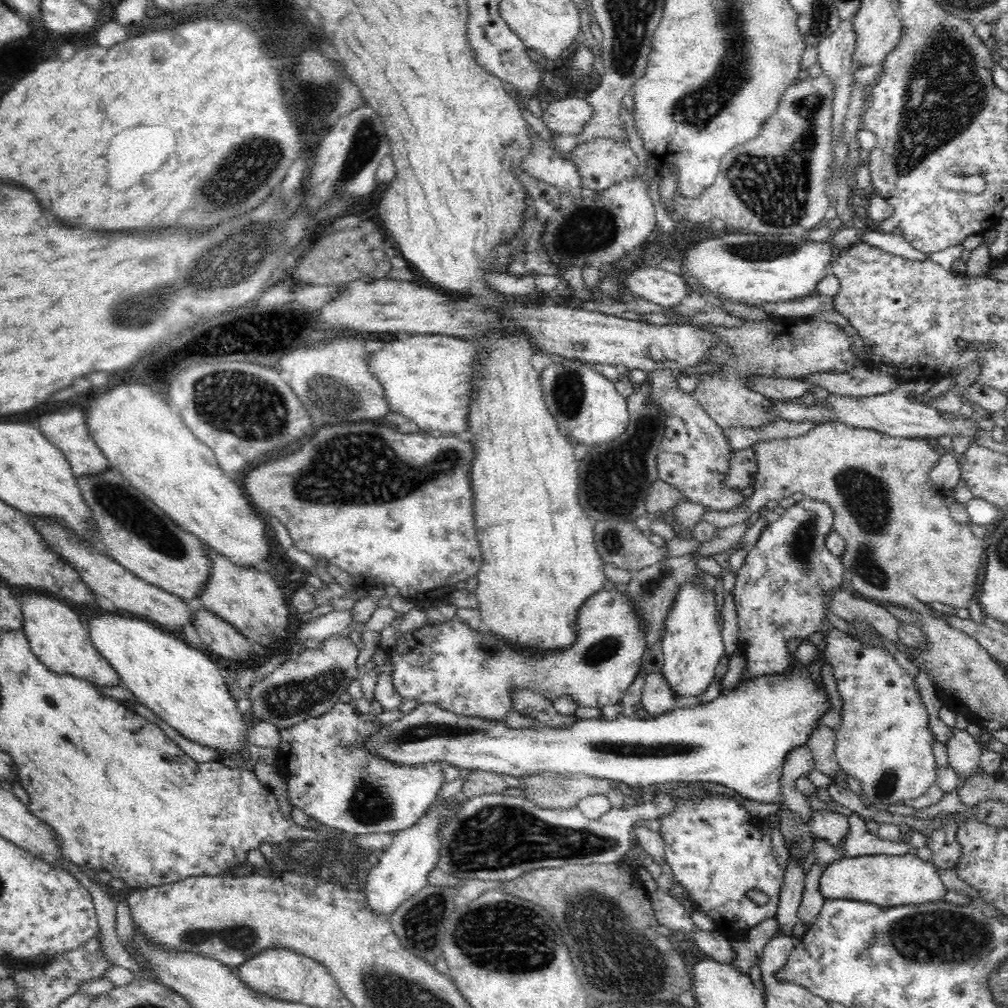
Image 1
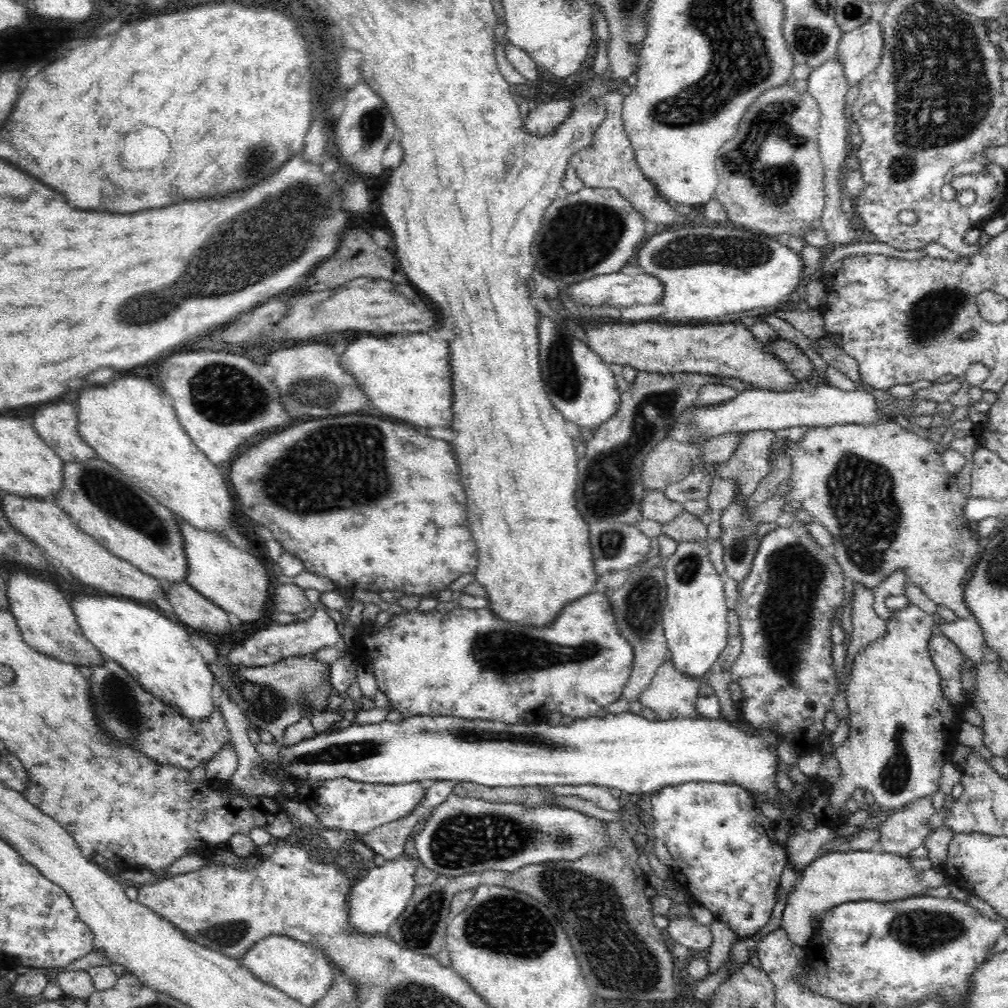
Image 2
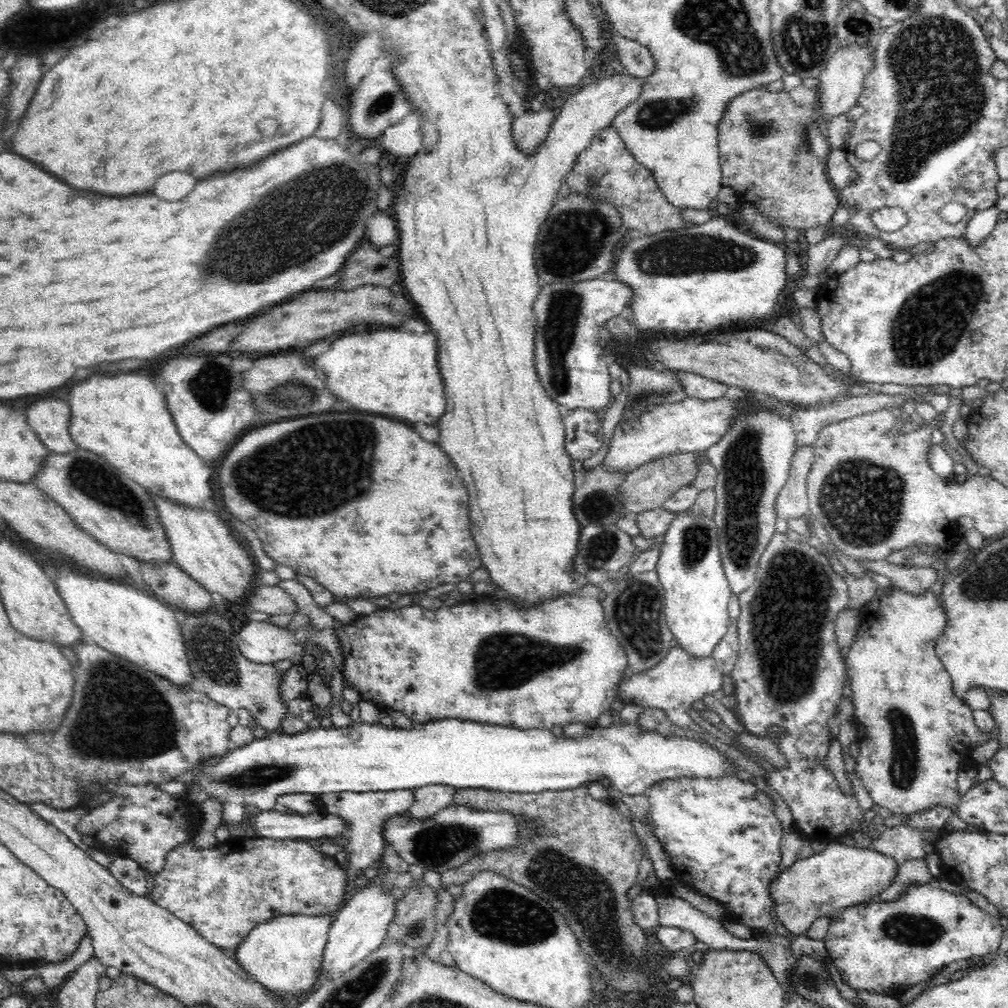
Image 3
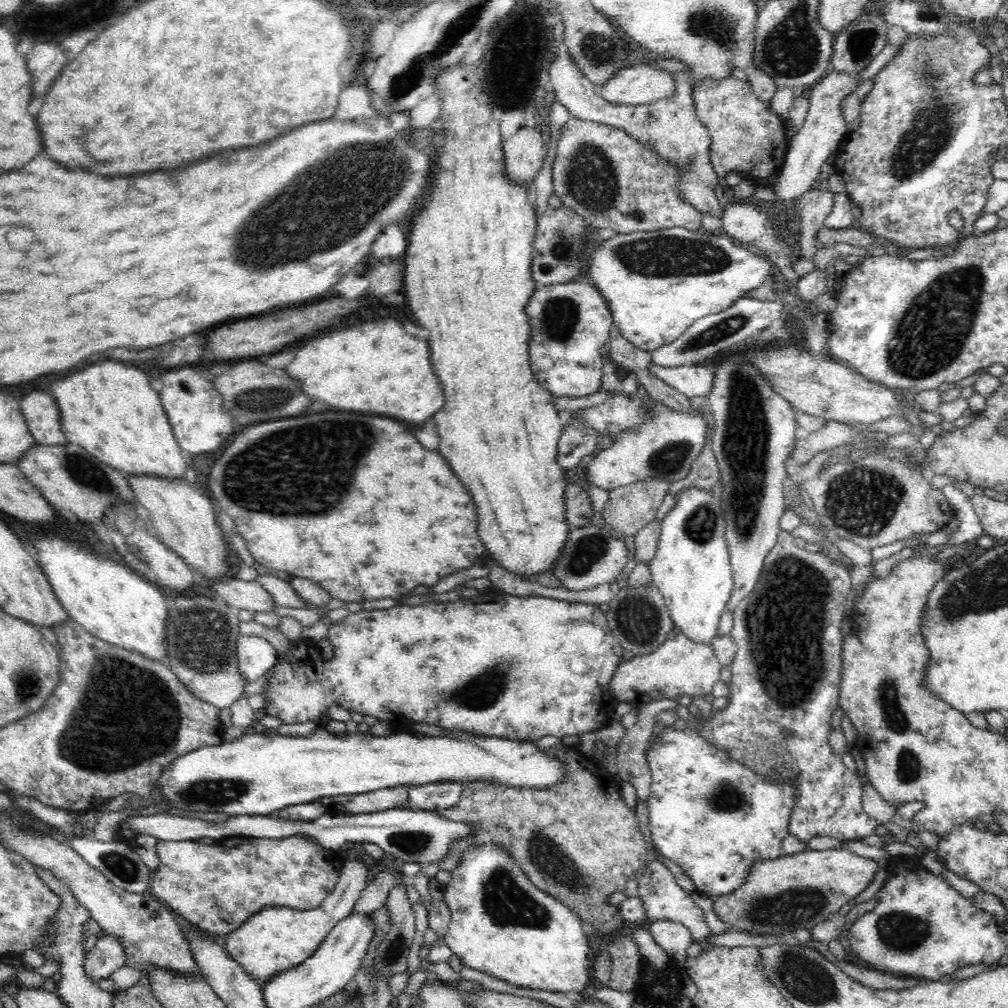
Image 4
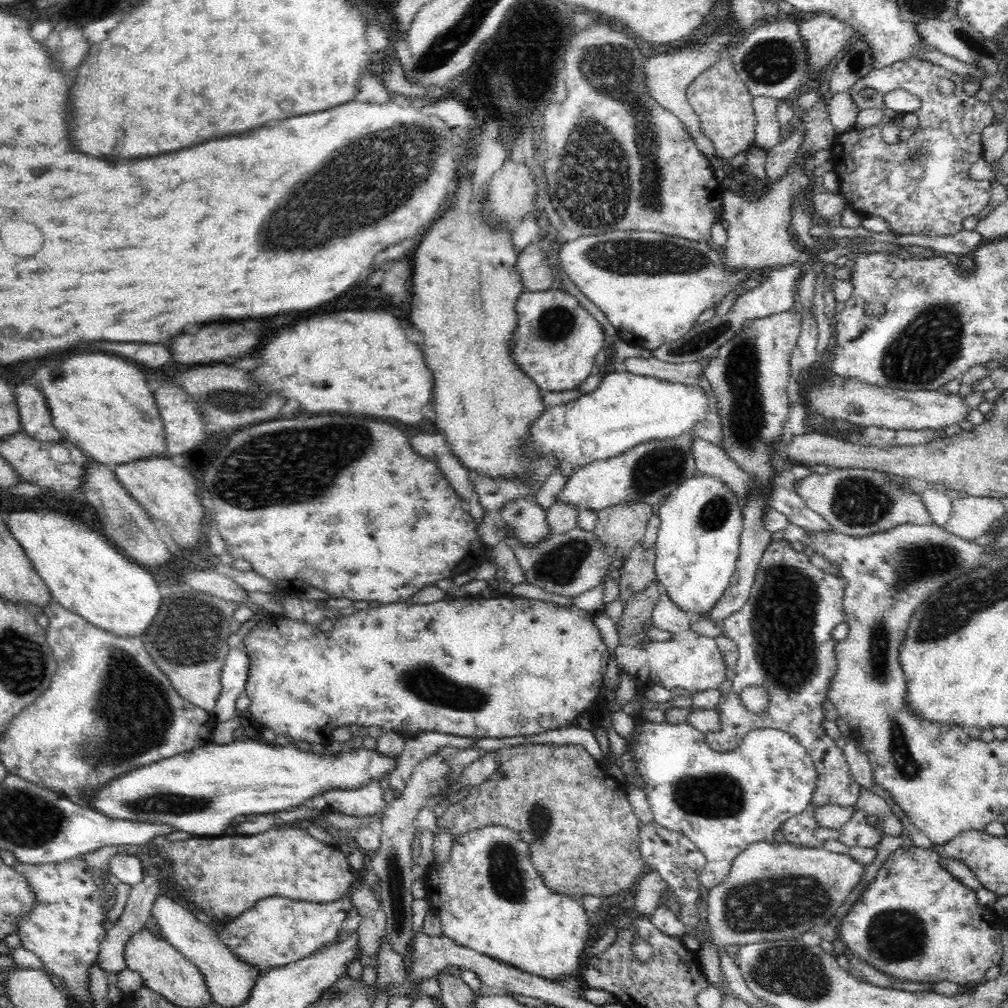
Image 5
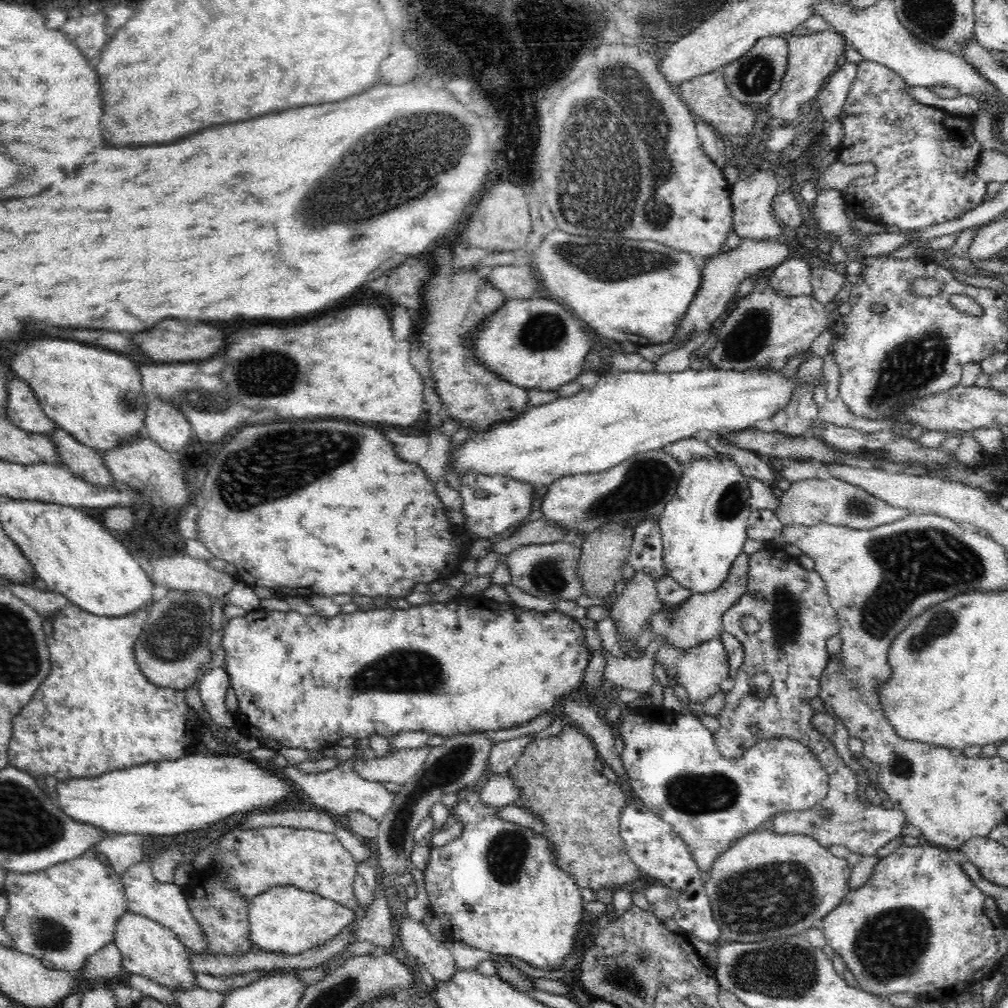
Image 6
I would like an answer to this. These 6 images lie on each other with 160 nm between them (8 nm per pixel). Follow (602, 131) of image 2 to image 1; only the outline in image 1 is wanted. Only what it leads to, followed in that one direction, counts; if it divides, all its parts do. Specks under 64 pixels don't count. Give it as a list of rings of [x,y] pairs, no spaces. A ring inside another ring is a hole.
[[[626,134],[625,139],[612,139],[612,137],[596,137],[591,141],[576,145],[571,150],[571,161],[576,165],[584,188],[603,191],[612,185],[634,178],[638,168],[638,157],[632,148]]]

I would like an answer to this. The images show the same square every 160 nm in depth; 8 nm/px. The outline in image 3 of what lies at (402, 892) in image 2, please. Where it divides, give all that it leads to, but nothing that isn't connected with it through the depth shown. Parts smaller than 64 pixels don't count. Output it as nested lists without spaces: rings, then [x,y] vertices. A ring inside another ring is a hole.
[[[370,884],[357,890],[353,898],[345,902],[345,906],[334,916],[330,927],[324,959],[321,960],[314,989],[321,983],[344,976],[350,968],[354,968],[388,940],[387,930],[396,916],[396,902],[398,900],[392,895],[392,891],[384,891],[378,885]]]

